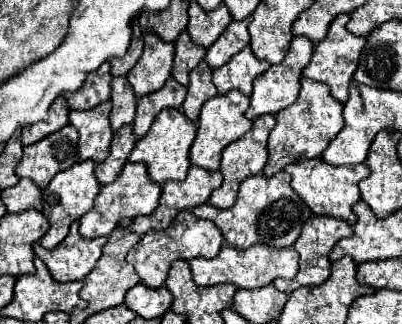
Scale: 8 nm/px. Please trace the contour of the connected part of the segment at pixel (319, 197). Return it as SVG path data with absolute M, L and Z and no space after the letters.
M315 157L315 159L309 159L309 161L291 163L291 165L285 167L285 171L291 173L291 177L293 177L291 187L301 195L301 199L309 205L309 209L315 215L341 217L341 219L345 219L349 223L355 223L357 221L355 213L351 211L351 205L361 199L357 183L369 175L369 167L365 163L335 167L335 165L329 165L323 159Z

